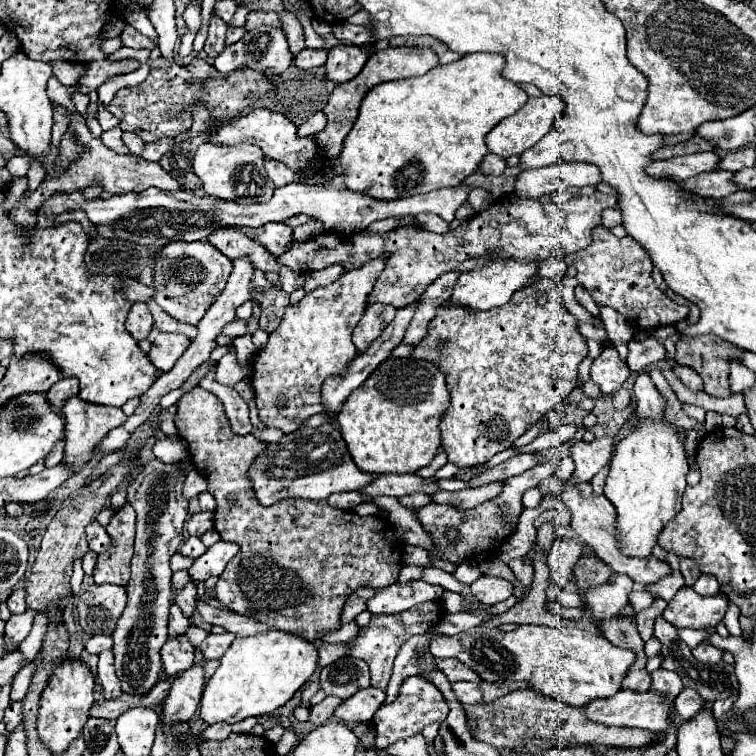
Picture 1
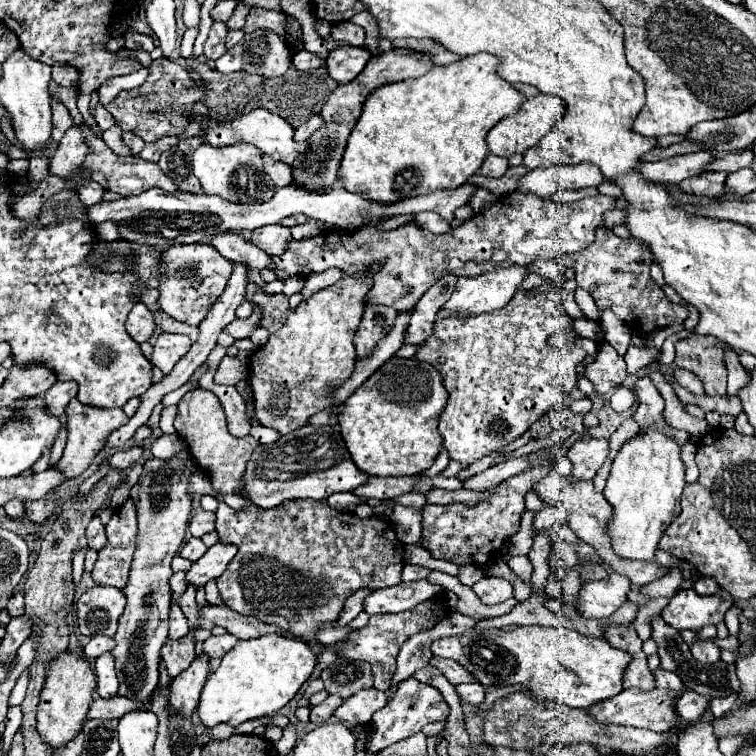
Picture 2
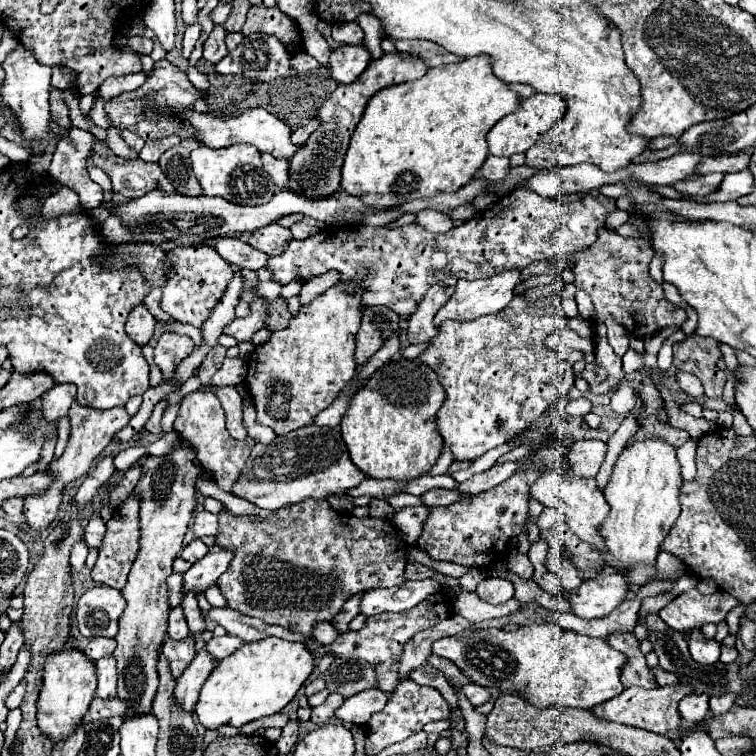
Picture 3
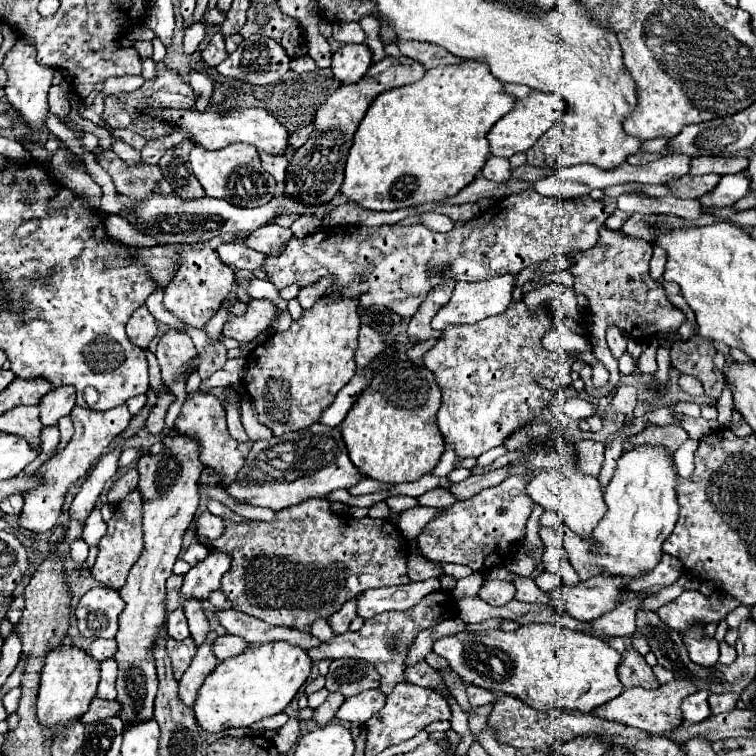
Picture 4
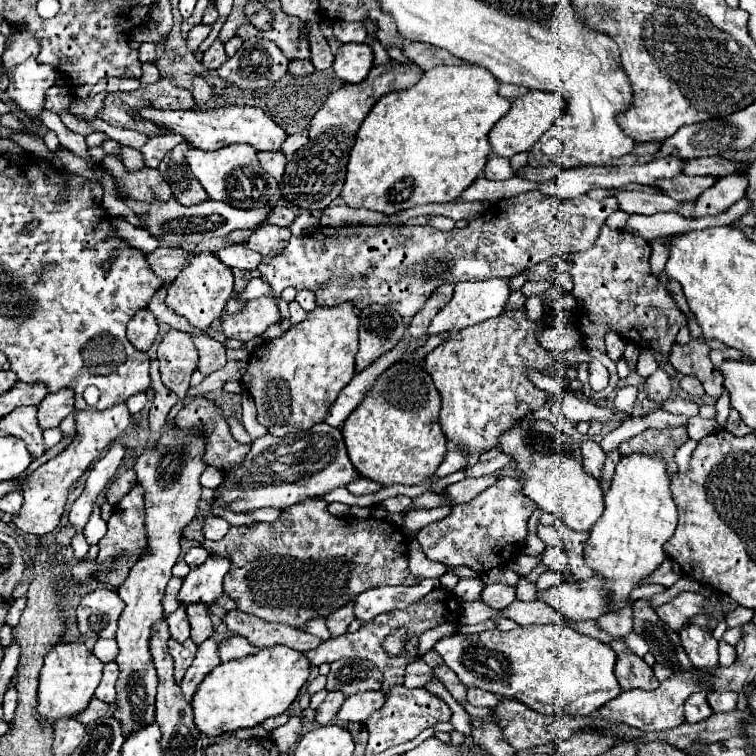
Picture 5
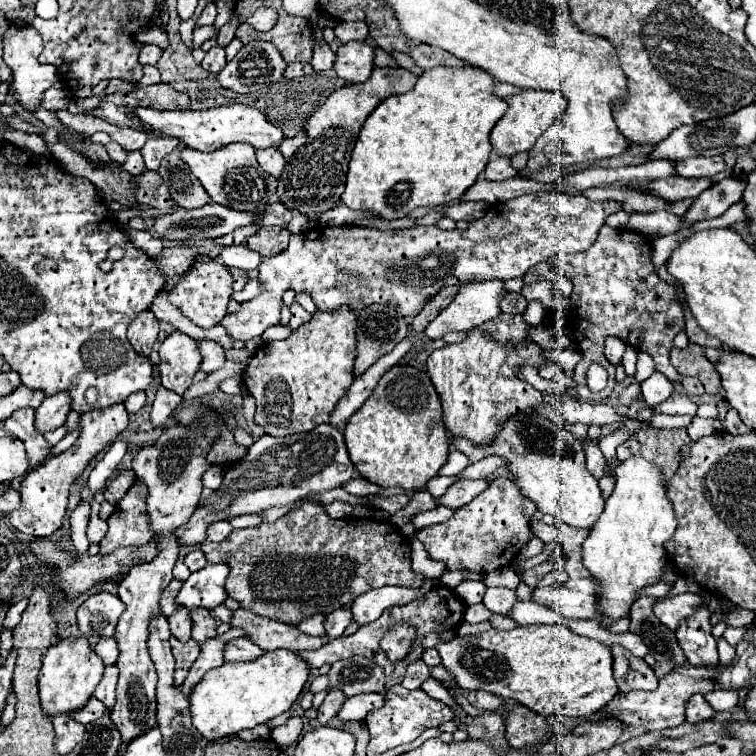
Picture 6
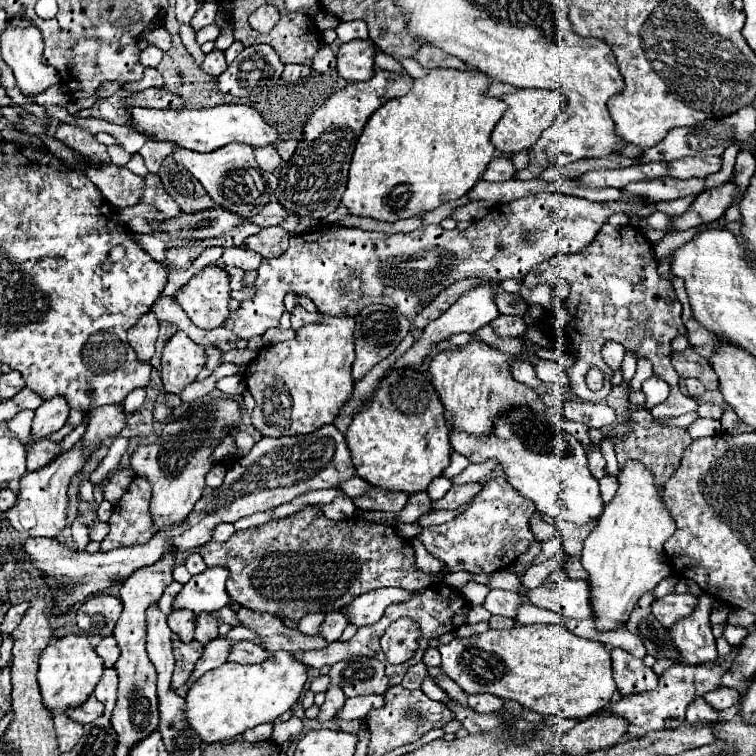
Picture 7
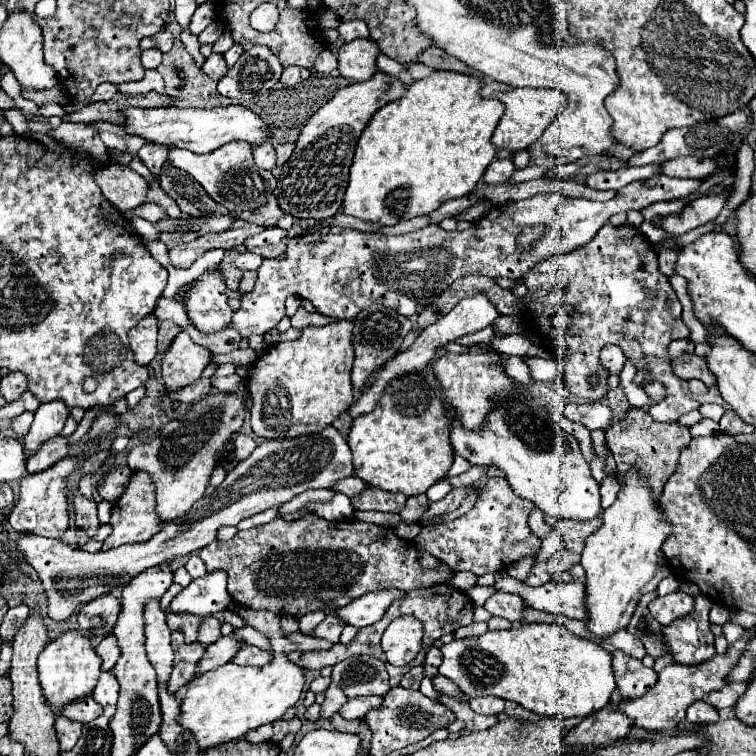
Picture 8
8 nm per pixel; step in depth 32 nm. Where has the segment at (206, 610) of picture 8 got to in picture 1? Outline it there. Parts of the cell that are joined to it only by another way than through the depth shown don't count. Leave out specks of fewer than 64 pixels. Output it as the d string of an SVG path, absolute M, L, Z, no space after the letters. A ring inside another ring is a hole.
M216 542L214 546L210 546L206 550L206 554L202 554L192 568L188 570L192 582L204 582L210 576L220 576L226 568L226 564L230 562L232 556L236 556L238 546L236 544L228 544L228 542Z

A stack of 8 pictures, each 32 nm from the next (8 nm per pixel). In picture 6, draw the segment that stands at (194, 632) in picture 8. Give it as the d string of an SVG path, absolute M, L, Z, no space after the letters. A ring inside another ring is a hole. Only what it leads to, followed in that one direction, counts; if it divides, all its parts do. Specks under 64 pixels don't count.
M178 608L172 616L168 616L168 624L170 624L172 634L174 634L178 640L182 640L182 642L188 642L188 640L190 640L192 620L190 620L188 608Z

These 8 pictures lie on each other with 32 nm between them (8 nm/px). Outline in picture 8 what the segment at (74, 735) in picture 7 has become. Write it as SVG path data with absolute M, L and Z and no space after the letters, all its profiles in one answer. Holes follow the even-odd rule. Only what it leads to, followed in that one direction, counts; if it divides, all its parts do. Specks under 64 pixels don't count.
M58 716L56 724L56 734L58 734L58 740L60 740L60 750L66 752L66 750L72 750L74 744L78 742L80 734L82 734L82 724L80 722L72 722L72 720L66 720L64 716Z

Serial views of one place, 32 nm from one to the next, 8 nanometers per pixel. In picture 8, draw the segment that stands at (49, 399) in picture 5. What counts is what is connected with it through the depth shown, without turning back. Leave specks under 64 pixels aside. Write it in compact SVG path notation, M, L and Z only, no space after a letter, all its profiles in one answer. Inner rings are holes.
M60 400L50 404L40 404L40 408L36 410L32 428L24 436L24 456L30 458L44 442L58 436L64 428L66 416L68 416L68 408Z

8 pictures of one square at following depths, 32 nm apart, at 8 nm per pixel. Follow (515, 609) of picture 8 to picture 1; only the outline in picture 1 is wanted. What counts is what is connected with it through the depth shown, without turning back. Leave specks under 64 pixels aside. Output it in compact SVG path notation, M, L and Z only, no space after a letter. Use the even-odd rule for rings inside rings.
M480 576L470 588L482 604L498 604L512 596L512 584L496 576Z

